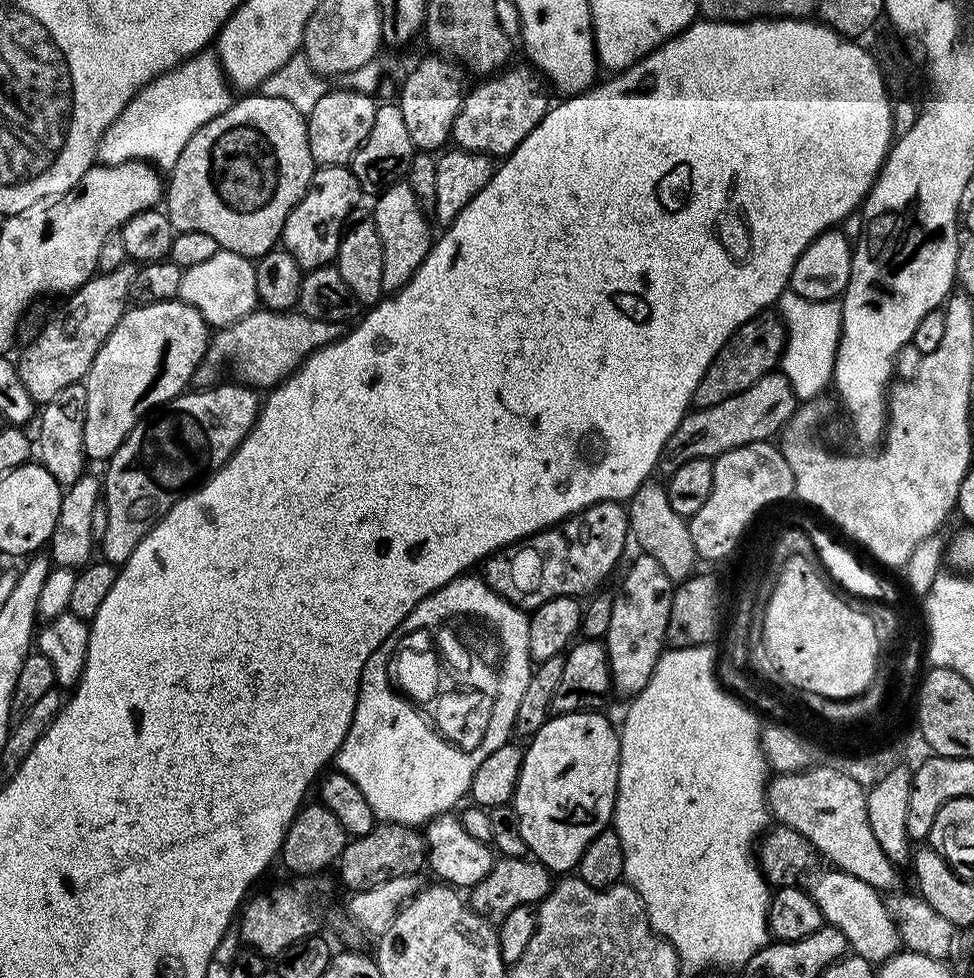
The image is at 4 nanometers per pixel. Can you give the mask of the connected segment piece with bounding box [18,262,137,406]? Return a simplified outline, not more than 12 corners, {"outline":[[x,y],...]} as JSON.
{"outline":[[137,265],[97,271],[18,359],[37,405],[81,383]]}

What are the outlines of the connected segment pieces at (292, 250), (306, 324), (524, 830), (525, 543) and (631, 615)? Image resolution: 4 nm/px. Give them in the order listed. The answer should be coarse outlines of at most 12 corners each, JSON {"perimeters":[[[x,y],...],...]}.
{"perimeters":[[[317,167],[286,218],[283,251],[304,270],[331,265],[360,183]],[[257,310],[209,339],[194,380],[223,364],[271,390],[341,325]],[[600,710],[553,715],[514,797],[553,874],[613,823],[620,734]],[[607,500],[493,552],[482,579],[525,610],[595,593],[629,540]],[[636,554],[602,638],[612,687],[648,685],[665,651],[674,582]]]}

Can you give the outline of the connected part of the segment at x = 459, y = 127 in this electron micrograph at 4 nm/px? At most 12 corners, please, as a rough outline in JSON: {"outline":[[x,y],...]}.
{"outline":[[531,64],[481,79],[452,127],[455,147],[503,158],[550,107]]}

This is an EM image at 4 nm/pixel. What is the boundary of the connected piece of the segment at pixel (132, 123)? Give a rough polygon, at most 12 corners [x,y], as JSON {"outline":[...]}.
{"outline":[[205,50],[154,78],[96,145],[170,170],[232,104]]}

